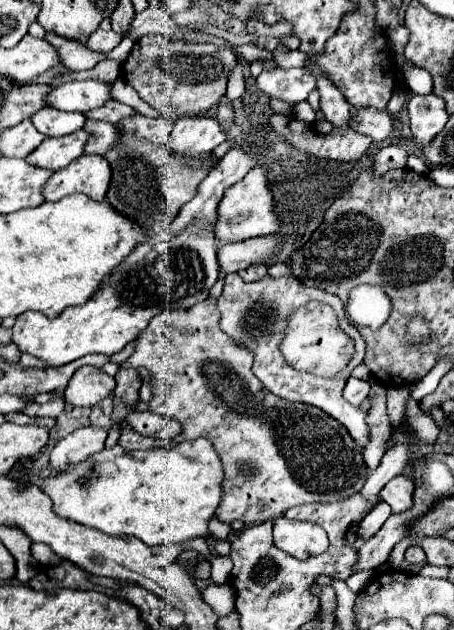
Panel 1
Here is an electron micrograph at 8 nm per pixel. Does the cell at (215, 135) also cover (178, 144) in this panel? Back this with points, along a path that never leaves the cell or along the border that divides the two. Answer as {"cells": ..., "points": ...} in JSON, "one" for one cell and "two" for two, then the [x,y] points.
{"cells":"one","points":[[196,138]]}

